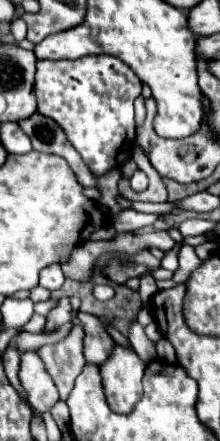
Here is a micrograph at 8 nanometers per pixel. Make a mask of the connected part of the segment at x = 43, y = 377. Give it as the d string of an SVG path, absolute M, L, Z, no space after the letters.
M26 351L20 359L18 379L24 389L28 389L28 401L38 411L48 411L58 401L58 389L52 377L46 373L42 359L34 351Z

